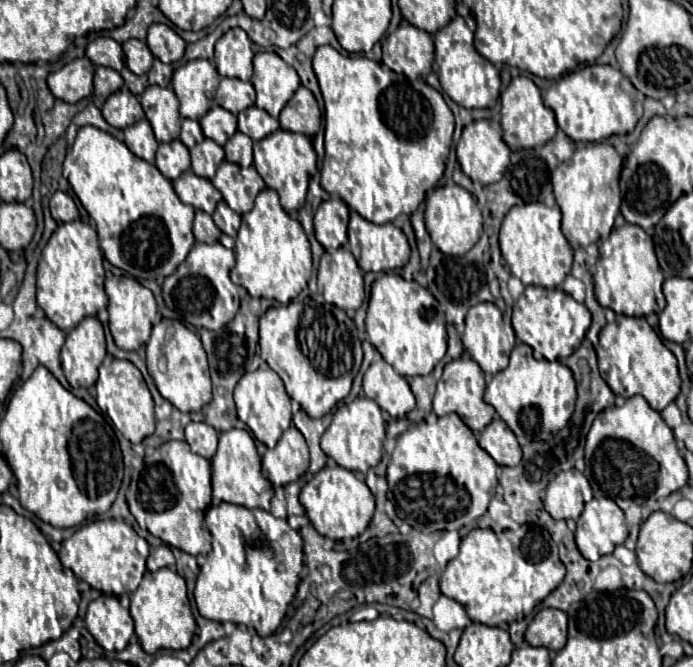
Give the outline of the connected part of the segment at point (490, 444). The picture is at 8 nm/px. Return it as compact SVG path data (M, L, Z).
M498 417L482 431L478 443L498 465L514 467L522 459L522 449L516 437L512 435L512 431L508 431L508 425Z

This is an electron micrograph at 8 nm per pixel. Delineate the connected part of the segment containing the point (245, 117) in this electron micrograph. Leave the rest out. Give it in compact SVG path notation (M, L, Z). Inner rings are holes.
M248 107L238 116L238 131L248 135L252 141L264 139L264 135L270 135L272 131L280 129L278 119L268 115L268 111L260 111L258 107Z

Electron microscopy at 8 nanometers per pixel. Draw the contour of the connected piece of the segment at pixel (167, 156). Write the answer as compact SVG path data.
M178 139L170 143L160 143L156 153L156 167L164 177L172 181L186 173L190 169L190 153L184 143L180 143Z

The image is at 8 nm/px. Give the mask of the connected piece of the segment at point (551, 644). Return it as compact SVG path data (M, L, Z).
M542 609L528 625L526 641L534 647L560 651L566 643L566 623L568 623L568 617L564 611Z

